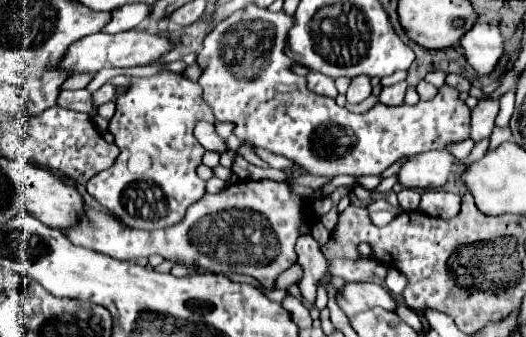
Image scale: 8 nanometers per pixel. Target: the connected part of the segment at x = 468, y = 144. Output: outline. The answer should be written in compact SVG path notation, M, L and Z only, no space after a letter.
M466 139L466 141L462 141L462 143L452 145L452 147L450 147L450 153L452 153L452 155L458 159L458 161L462 161L462 159L466 159L466 157L470 155L472 147L474 147L474 141Z

